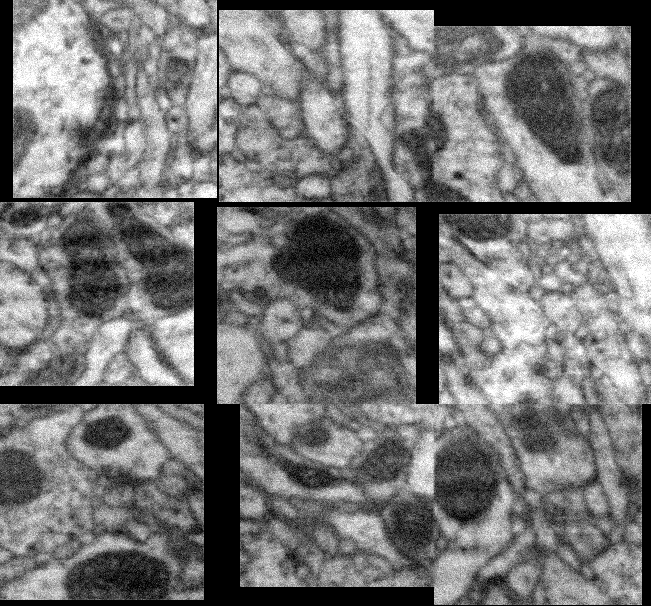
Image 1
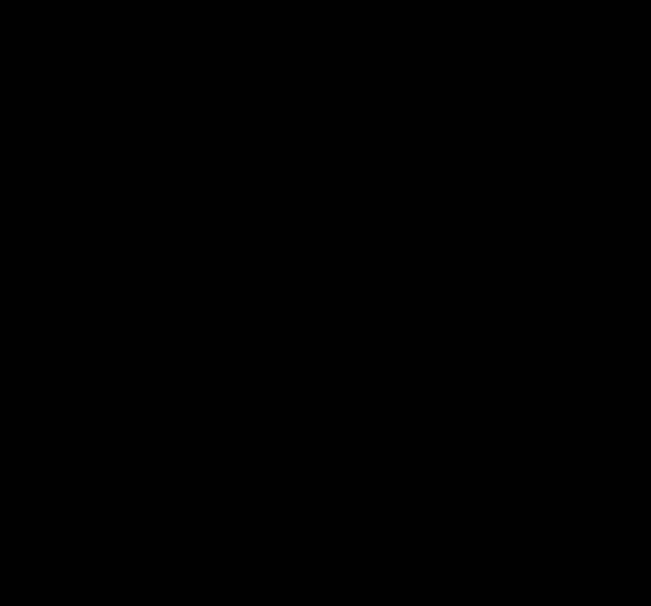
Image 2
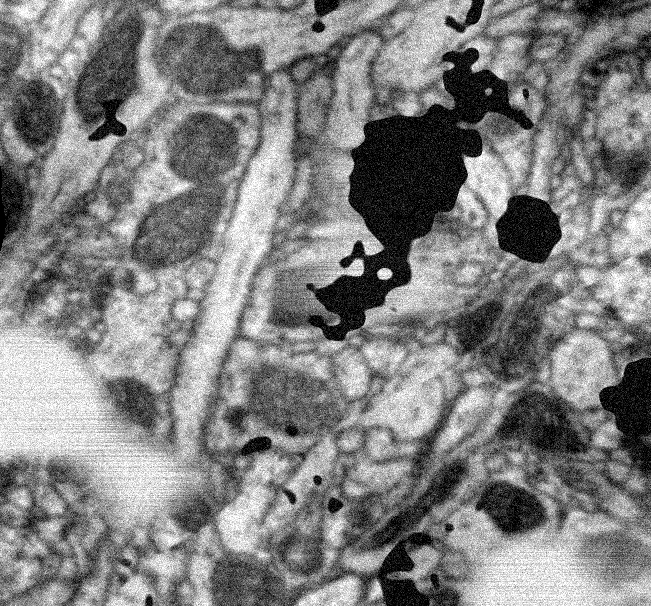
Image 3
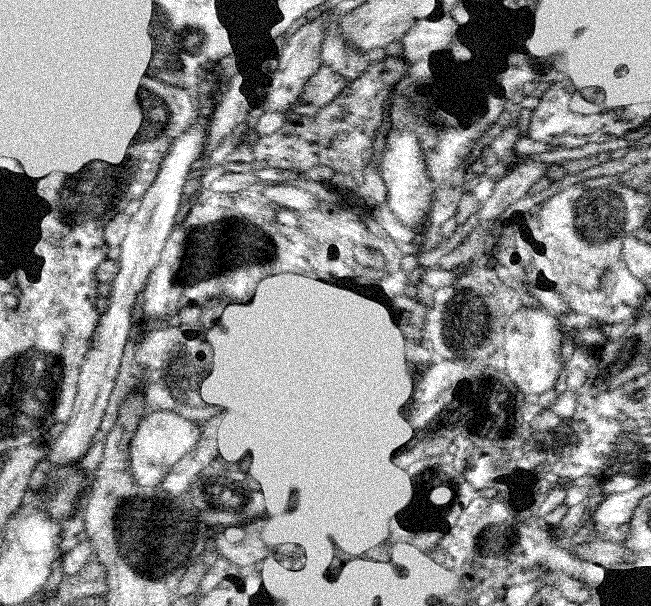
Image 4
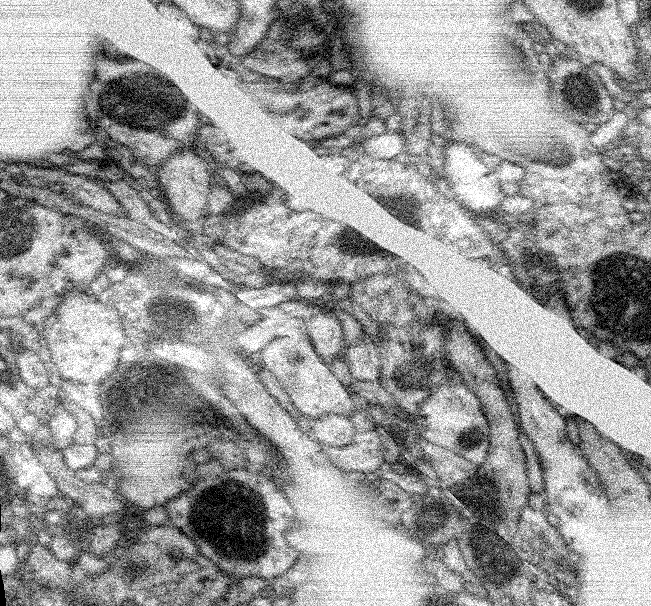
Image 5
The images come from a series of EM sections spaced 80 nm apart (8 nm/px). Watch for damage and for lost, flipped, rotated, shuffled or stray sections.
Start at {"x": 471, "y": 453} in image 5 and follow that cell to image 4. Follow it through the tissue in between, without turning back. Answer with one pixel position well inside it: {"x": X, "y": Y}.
{"x": 160, "y": 440}

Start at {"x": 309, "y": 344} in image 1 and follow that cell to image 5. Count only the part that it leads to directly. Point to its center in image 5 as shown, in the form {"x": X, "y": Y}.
{"x": 364, "y": 362}

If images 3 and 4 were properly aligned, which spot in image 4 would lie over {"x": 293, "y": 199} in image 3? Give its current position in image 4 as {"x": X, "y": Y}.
{"x": 209, "y": 160}

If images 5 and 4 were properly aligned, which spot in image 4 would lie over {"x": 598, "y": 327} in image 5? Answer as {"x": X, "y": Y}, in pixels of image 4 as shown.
{"x": 45, "y": 423}

